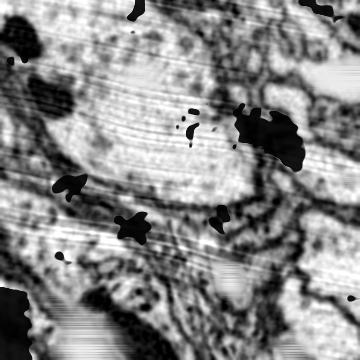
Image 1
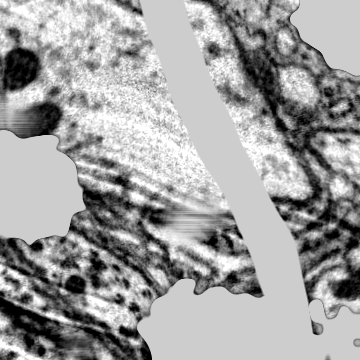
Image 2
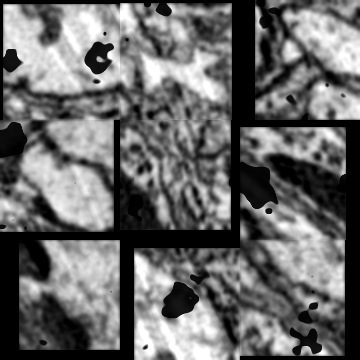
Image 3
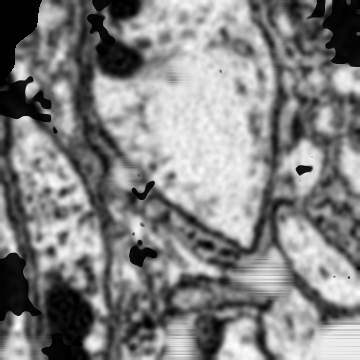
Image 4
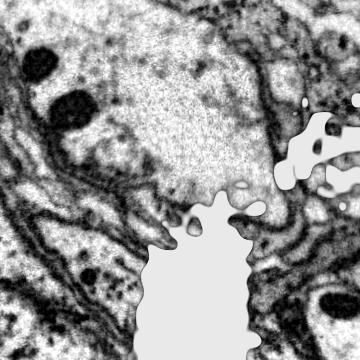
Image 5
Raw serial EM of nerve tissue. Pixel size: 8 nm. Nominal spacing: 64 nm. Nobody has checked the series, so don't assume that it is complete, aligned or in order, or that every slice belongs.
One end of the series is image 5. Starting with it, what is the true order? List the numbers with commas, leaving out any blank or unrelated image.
5, 2, 4, 1, 3

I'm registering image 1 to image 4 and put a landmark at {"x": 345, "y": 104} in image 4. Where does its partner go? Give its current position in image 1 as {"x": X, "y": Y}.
{"x": 287, "y": 30}

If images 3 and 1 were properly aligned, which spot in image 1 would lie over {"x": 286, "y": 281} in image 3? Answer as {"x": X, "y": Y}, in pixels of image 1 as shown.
{"x": 61, "y": 163}

